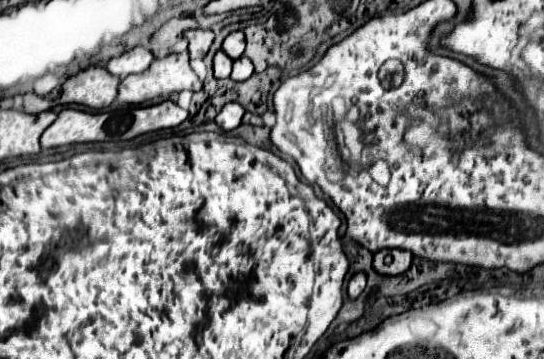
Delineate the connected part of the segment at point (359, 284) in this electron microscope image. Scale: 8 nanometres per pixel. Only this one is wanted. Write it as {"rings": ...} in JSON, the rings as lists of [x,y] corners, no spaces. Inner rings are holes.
{"rings":[[[355,274],[351,280],[349,280],[349,286],[347,286],[347,294],[349,294],[349,298],[357,298],[363,290],[365,290],[365,286],[367,286],[367,278],[365,278],[365,274]]]}

